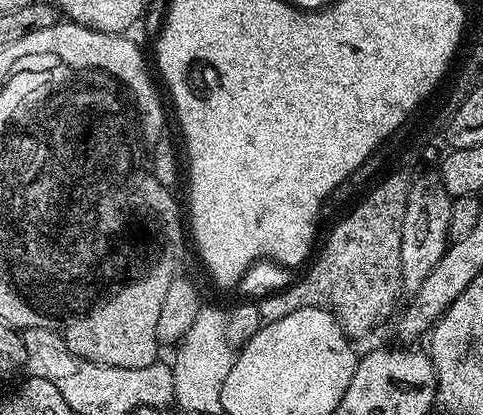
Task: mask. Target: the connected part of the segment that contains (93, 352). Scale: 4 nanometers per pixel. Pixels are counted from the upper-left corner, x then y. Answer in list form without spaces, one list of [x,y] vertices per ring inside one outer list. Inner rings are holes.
[[[169,261],[163,262],[163,264],[158,267],[157,273],[153,273],[153,277],[149,277],[149,281],[141,281],[141,285],[133,285],[133,289],[125,289],[125,293],[115,295],[115,299],[102,301],[94,305],[92,309],[82,313],[79,319],[75,319],[70,325],[64,326],[63,336],[69,350],[75,355],[87,359],[91,363],[99,363],[100,365],[106,365],[107,367],[127,367],[130,369],[131,367],[147,367],[148,365],[154,364],[154,362],[158,360],[157,349],[159,350],[159,342],[155,335],[155,323],[159,323],[159,310],[163,308],[163,298],[167,296],[167,287],[171,287],[171,283],[173,282],[173,278],[178,272],[178,269],[179,266],[175,263]]]

